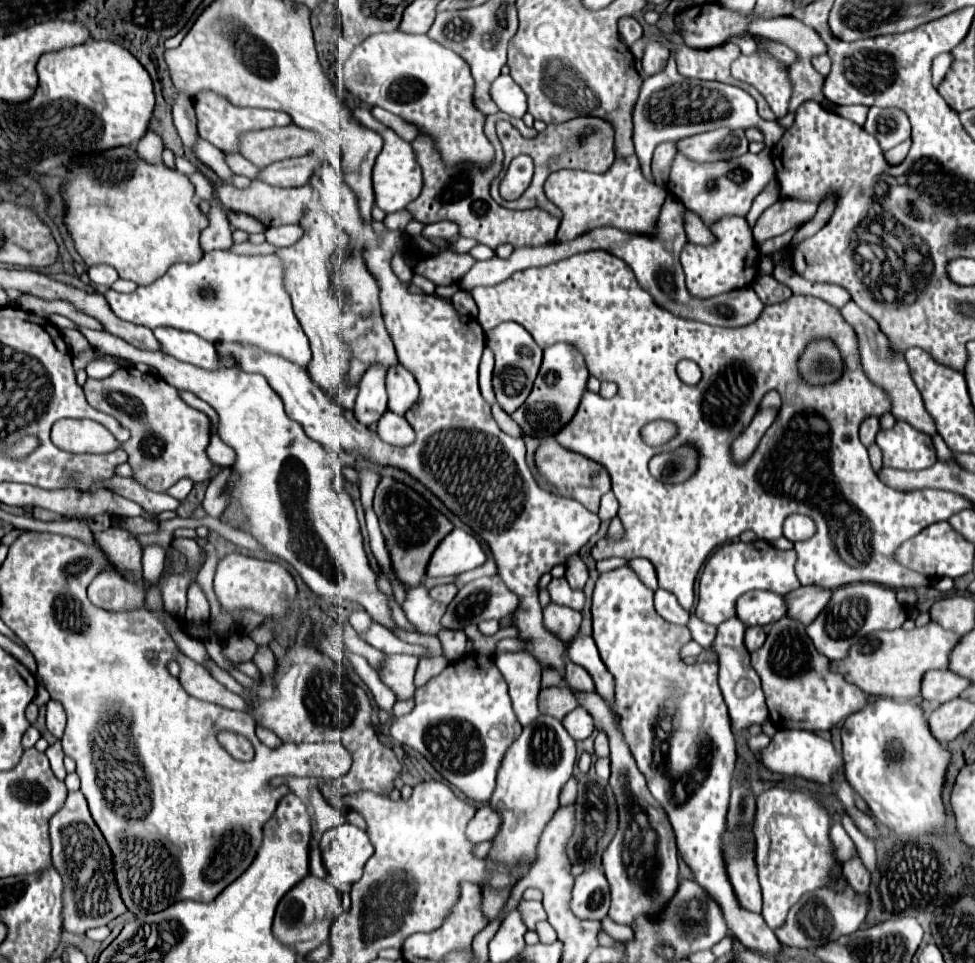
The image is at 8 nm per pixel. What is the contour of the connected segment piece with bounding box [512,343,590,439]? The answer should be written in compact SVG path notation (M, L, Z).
M556 343L544 349L544 359L542 359L540 373L536 377L534 389L528 401L524 401L524 405L512 413L512 419L520 425L522 435L548 439L548 437L554 437L562 427L566 427L566 423L570 423L572 415L578 411L580 399L586 391L588 377L590 373L586 369L586 361L582 359L582 353L574 345Z

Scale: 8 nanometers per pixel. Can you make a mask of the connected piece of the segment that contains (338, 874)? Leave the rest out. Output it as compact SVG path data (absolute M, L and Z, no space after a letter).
M344 823L328 829L320 839L322 861L328 871L328 879L340 893L346 893L352 883L362 875L364 863L372 857L374 847L366 831L356 825Z

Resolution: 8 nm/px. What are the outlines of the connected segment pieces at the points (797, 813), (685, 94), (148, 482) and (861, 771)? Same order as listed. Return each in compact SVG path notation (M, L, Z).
M772 787L758 795L756 809L756 867L762 887L762 917L770 929L782 927L790 907L810 891L832 887L842 893L846 879L842 863L836 857L836 847L830 839L830 813L808 793Z
M676 51L670 53L670 59L666 67L658 75L650 75L644 79L644 85L640 89L640 97L634 105L634 145L636 155L640 161L640 169L648 181L654 181L650 161L652 151L658 143L664 141L678 141L686 139L698 133L706 133L718 127L730 127L730 129L748 129L758 127L764 133L764 143L772 147L782 139L786 129L779 125L778 121L764 121L756 113L756 101L740 87L718 83L718 81L698 81L682 77L676 71Z
M120 367L106 379L88 379L84 385L84 393L88 403L118 419L124 427L130 429L130 439L124 443L124 451L128 453L128 463L132 467L132 477L150 491L166 493L174 483L182 477L190 477L192 481L210 481L214 463L208 459L206 449L210 445L210 419L198 409L192 409L188 403L182 401L176 387L170 387L164 379L140 373L136 367Z
M878 697L870 701L862 711L850 715L842 727L842 757L844 757L844 775L846 781L852 785L852 789L868 803L872 815L878 821L884 821L886 827L890 827L896 835L906 833L906 835L932 835L932 837L944 837L944 823L946 823L946 811L944 811L944 801L942 801L942 789L946 783L946 771L950 765L950 749L944 747L938 739L934 739L928 723L926 723L926 713L918 703L912 701L900 701L900 699L890 699L890 697Z

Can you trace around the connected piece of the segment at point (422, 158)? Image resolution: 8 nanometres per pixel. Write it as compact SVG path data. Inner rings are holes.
M502 111L486 117L484 133L486 133L488 141L492 143L492 147L496 149L496 155L490 161L490 165L484 167L484 169L480 169L480 171L478 171L476 165L470 165L470 163L446 165L446 161L442 159L440 151L436 149L436 139L432 139L430 135L418 135L412 141L412 145L414 145L418 163L420 163L422 173L424 173L424 189L422 189L420 197L416 201L412 201L410 207L406 207L406 209L410 211L410 215L416 221L420 221L424 225L448 219L448 221L452 221L452 223L458 225L458 235L460 237L470 237L476 243L484 243L484 245L488 245L492 249L496 249L500 243L510 243L512 247L552 243L556 239L556 231L560 227L560 219L558 217L554 217L548 211L538 209L538 207L536 209L528 209L528 211L510 211L510 209L504 209L488 193L488 179L492 179L492 173L496 173L500 169L500 165L502 165L500 161L504 159L500 141L498 141L496 131L494 131L494 123L498 119L506 119L510 123L524 125L522 119L510 117L510 115L502 113Z

